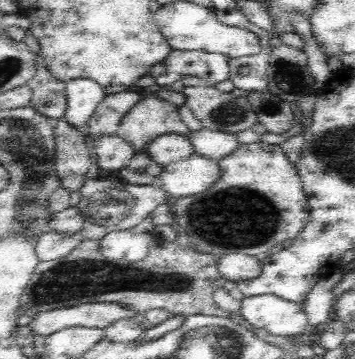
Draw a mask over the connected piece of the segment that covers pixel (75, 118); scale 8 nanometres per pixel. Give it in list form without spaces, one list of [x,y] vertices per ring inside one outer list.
[[[75,78],[65,82],[68,109],[66,121],[73,126],[80,127],[88,122],[102,100],[110,94],[96,81],[87,78]]]

